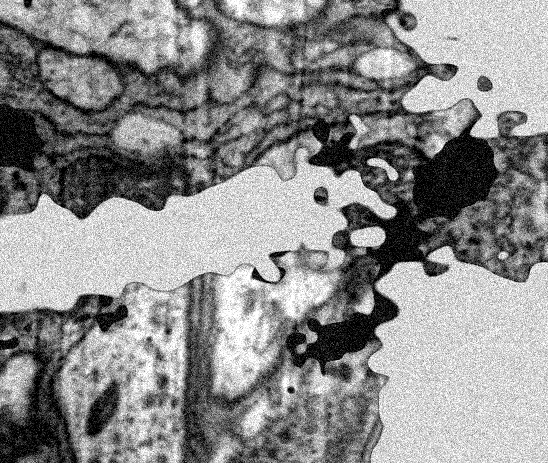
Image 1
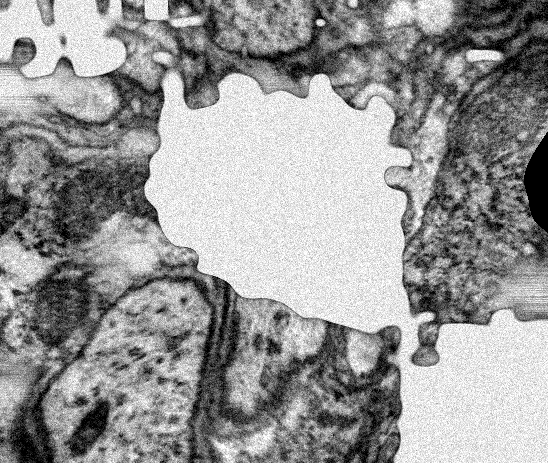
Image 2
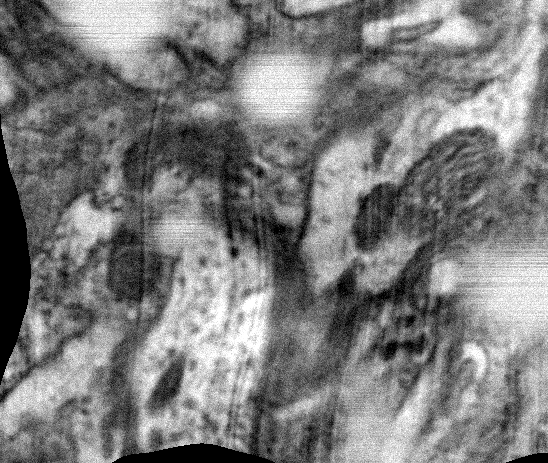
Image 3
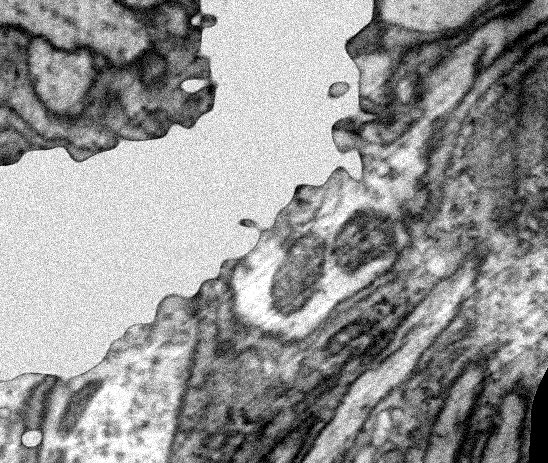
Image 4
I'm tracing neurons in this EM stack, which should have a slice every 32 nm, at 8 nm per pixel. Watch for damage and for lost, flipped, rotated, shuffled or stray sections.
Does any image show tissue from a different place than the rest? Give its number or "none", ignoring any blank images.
none

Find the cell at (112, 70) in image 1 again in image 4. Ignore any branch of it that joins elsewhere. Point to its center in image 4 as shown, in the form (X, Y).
(62, 81)

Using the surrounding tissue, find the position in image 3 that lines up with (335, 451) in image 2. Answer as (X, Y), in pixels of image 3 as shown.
(398, 385)

